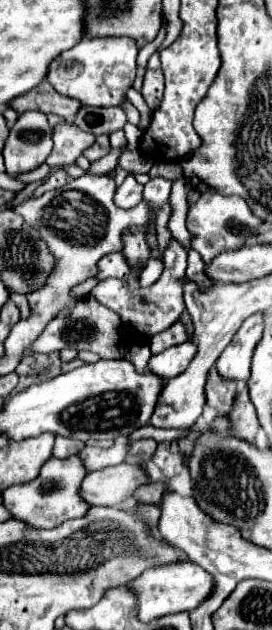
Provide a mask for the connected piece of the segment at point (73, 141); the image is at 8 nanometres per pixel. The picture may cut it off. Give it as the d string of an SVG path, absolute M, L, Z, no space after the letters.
M65 122L55 126L53 142L55 146L47 158L47 164L51 168L61 168L61 166L71 166L83 154L83 150L95 142L95 136Z

